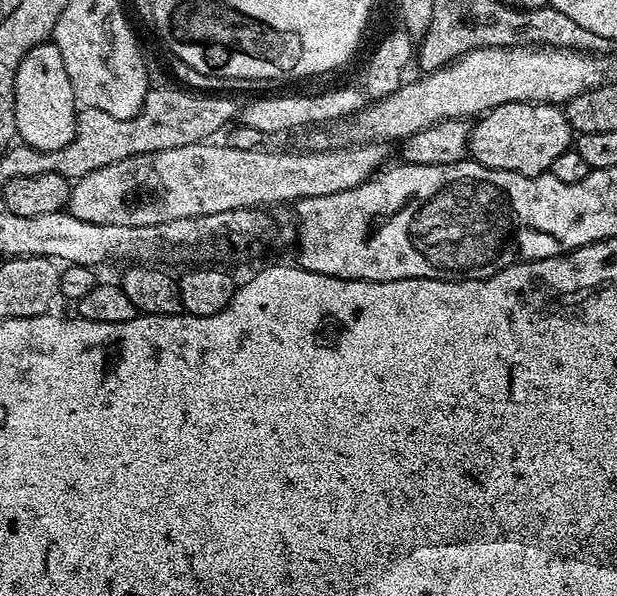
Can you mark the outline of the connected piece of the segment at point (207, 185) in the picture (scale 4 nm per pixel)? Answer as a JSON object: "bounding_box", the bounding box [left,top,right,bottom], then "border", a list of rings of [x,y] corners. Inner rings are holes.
{"bounding_box":[69,141,391,225],"border":[[[206,141],[195,145],[179,145],[179,149],[159,149],[159,153],[143,153],[127,157],[127,161],[115,161],[115,165],[103,165],[95,173],[76,180],[69,188],[69,214],[79,221],[91,221],[91,225],[159,225],[176,219],[199,217],[211,213],[234,211],[244,207],[268,208],[268,203],[296,204],[298,199],[327,197],[331,193],[343,193],[367,182],[386,166],[385,158],[391,150],[388,143],[353,143],[330,146],[327,151],[267,151],[268,149],[233,149]]]}

